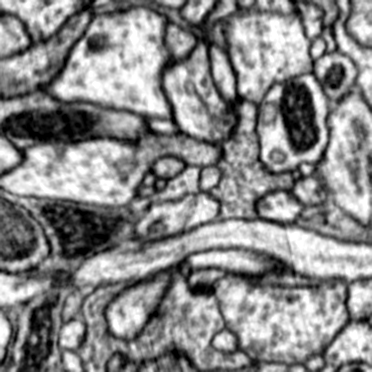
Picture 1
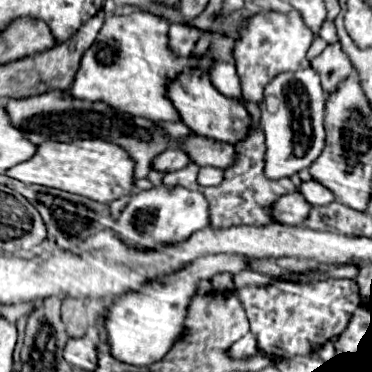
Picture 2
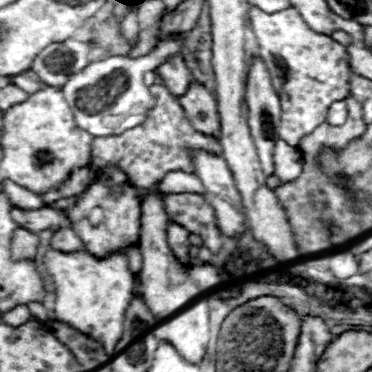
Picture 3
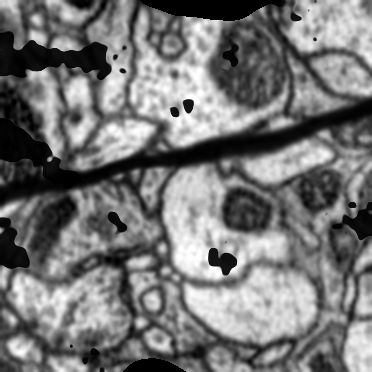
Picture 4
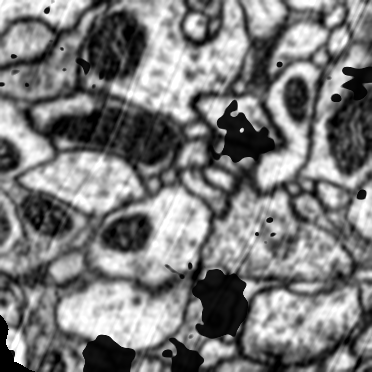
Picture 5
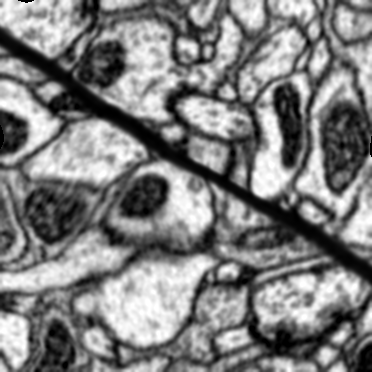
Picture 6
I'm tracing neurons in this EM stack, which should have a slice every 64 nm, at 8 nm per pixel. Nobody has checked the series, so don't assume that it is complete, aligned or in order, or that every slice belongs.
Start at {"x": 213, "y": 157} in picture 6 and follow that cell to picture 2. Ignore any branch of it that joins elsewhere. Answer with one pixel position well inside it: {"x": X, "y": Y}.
{"x": 204, "y": 153}

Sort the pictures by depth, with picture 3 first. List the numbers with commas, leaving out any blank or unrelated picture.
3, 1, 2, 6, 5, 4

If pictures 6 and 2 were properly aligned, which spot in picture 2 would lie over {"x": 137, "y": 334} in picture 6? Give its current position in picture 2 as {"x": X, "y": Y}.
{"x": 128, "y": 352}

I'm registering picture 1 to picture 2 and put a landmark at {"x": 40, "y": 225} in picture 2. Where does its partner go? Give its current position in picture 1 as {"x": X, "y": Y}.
{"x": 38, "y": 240}

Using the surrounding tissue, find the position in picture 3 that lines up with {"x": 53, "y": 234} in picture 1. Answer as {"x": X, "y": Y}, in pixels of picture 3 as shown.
{"x": 246, "y": 299}

